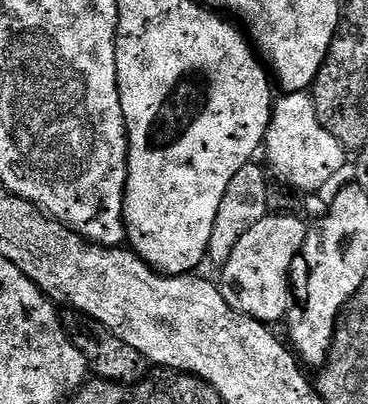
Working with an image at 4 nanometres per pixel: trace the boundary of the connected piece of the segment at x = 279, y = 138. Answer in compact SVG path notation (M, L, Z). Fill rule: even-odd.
M310 91L288 92L280 97L280 100L278 97L274 101L271 109L271 125L267 128L265 141L265 153L267 152L267 160L272 168L270 171L275 171L289 187L296 188L299 192L318 193L319 188L325 186L325 182L329 182L333 174L337 174L337 170L348 167L348 149L343 148L341 142L337 142L337 138L333 138L333 134L325 130L325 126L321 126L321 118L317 118L315 109L315 98Z

